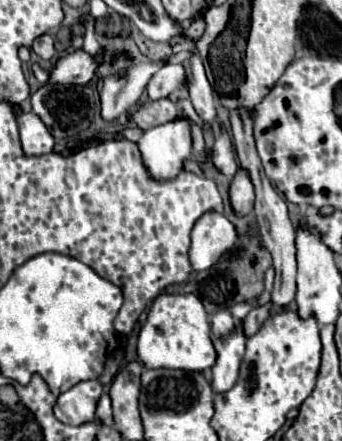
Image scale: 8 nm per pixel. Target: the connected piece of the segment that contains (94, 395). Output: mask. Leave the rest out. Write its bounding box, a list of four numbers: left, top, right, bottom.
[53,381,103,425]

